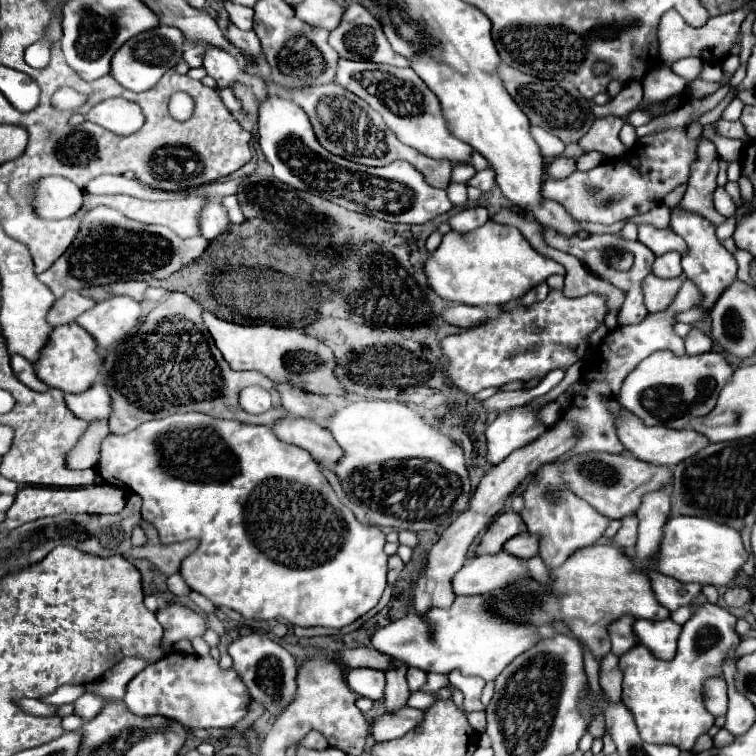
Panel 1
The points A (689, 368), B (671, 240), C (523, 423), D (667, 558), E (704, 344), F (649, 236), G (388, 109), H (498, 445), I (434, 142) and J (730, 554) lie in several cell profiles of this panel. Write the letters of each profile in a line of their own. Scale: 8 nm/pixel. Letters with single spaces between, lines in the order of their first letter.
A
B F
C H
D J
E
G I

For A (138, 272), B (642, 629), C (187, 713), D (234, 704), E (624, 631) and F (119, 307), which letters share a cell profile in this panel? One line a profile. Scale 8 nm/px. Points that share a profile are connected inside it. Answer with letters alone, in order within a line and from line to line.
A
B
C D
E
F

